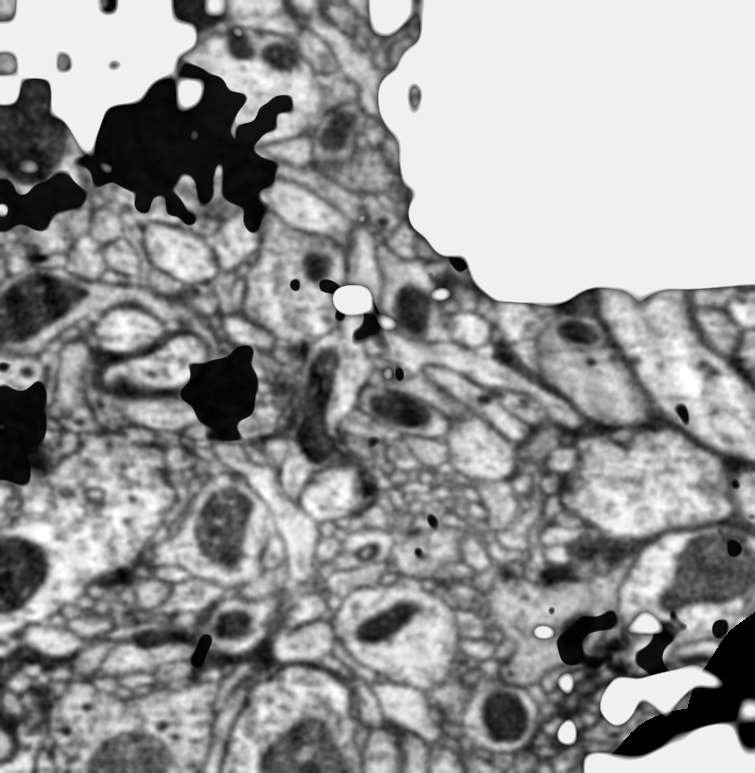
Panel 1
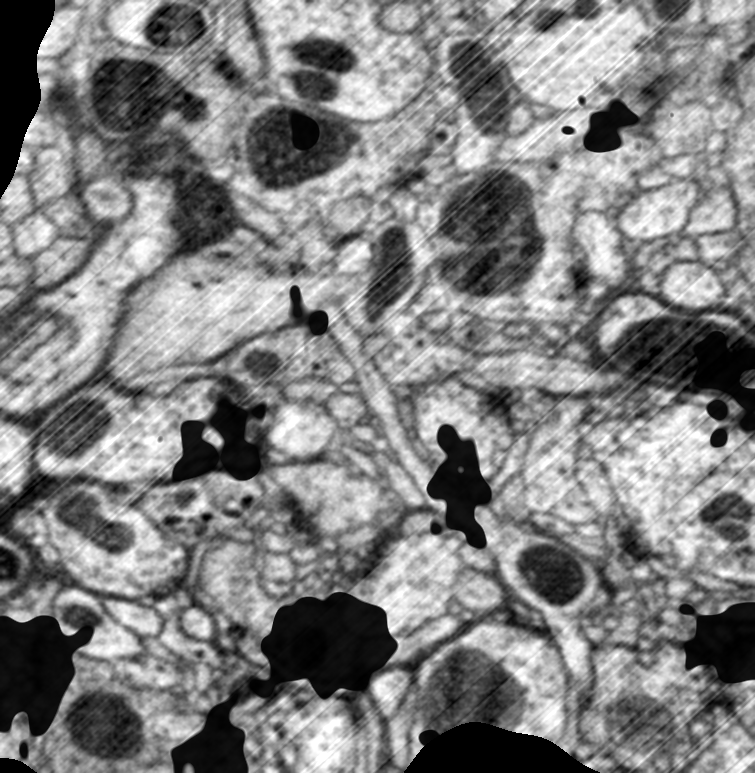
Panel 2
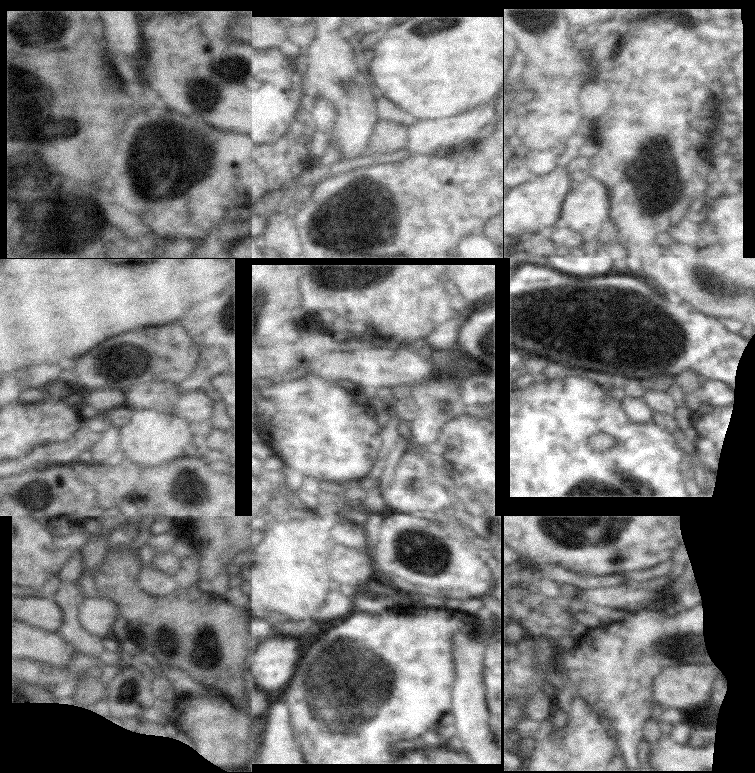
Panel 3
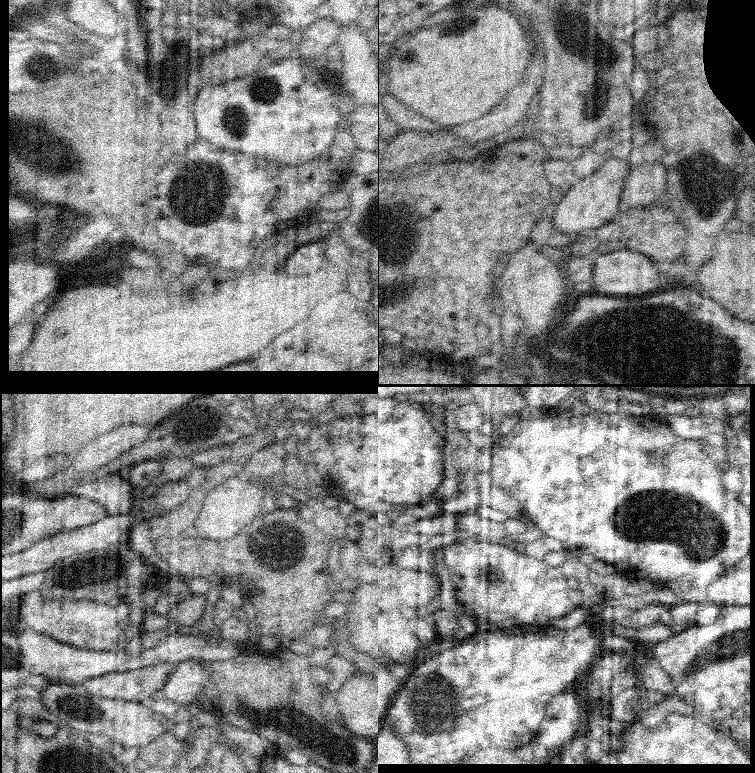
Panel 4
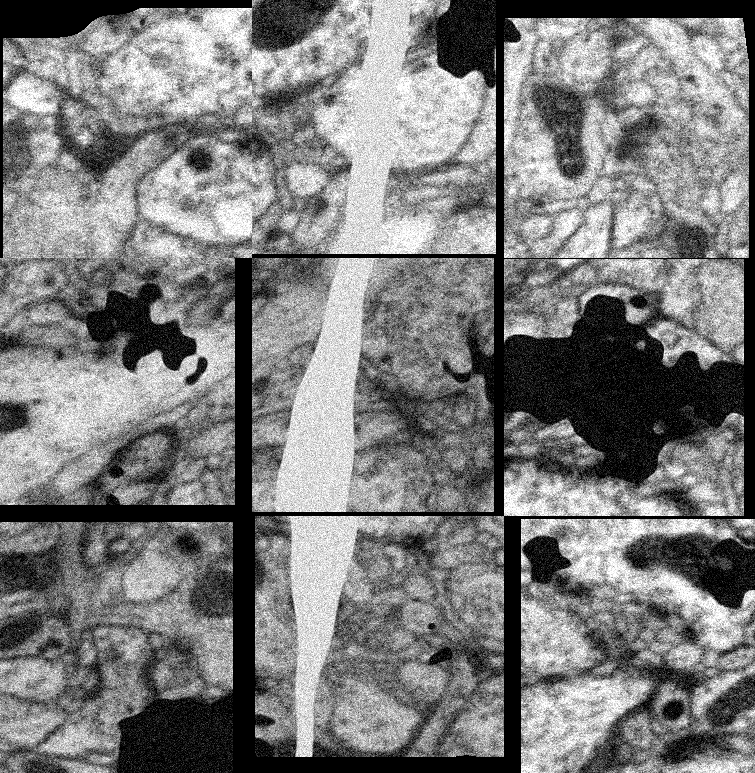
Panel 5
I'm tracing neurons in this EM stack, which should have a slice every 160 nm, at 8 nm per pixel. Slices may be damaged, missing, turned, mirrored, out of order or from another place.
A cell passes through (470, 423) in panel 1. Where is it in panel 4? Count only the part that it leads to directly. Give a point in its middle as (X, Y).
(230, 507)

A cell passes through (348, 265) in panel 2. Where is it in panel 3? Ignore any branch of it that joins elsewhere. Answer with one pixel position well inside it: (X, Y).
(250, 251)

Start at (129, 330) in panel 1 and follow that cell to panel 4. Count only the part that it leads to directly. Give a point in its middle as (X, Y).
(625, 274)

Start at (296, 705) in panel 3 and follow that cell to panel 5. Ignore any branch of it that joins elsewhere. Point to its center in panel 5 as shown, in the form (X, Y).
(537, 742)

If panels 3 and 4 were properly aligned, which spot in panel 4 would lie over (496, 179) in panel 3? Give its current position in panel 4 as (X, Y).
(530, 175)

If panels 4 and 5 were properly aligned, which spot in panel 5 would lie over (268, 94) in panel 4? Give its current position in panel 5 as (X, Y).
(203, 164)

